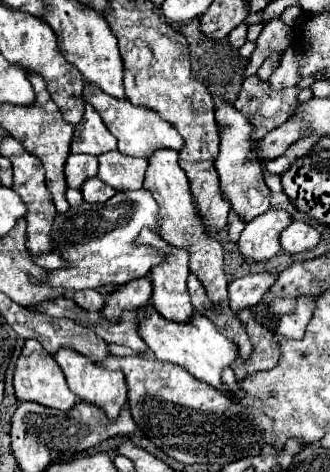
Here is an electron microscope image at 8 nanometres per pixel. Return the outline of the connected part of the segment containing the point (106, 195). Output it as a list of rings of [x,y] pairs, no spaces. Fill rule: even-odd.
[[[93,177],[93,179],[89,179],[89,181],[83,183],[81,193],[83,193],[83,199],[85,199],[87,203],[105,203],[105,201],[111,199],[117,191],[115,191],[113,187],[109,187],[109,185],[105,185],[99,177]]]

